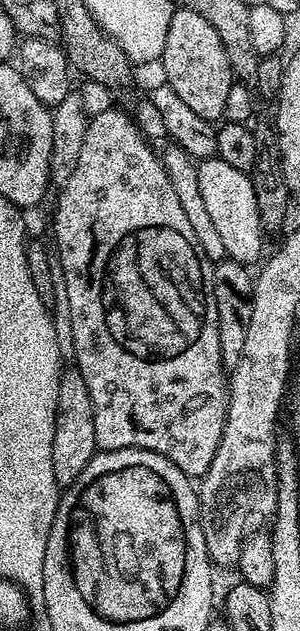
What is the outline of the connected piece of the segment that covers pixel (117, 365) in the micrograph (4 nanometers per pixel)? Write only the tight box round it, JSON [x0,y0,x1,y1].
[52,107,228,479]

